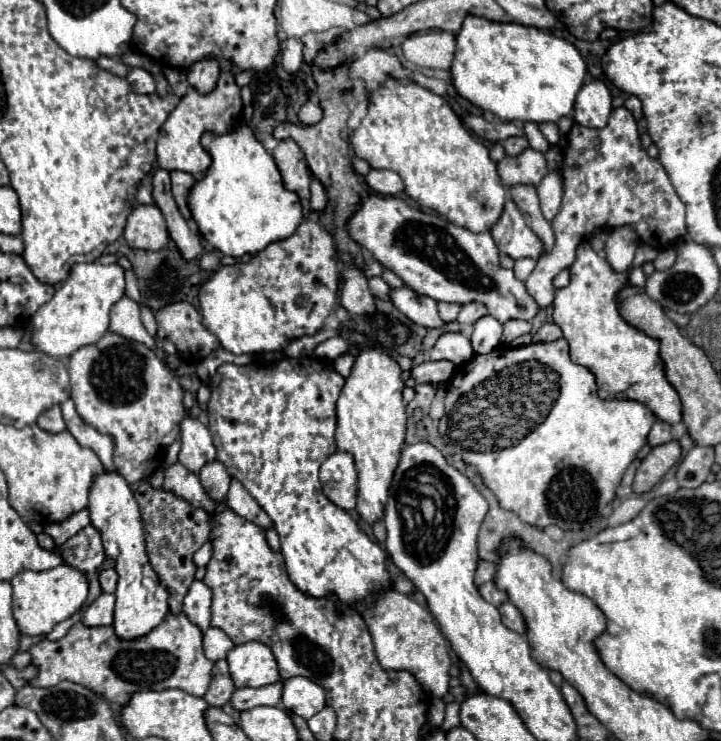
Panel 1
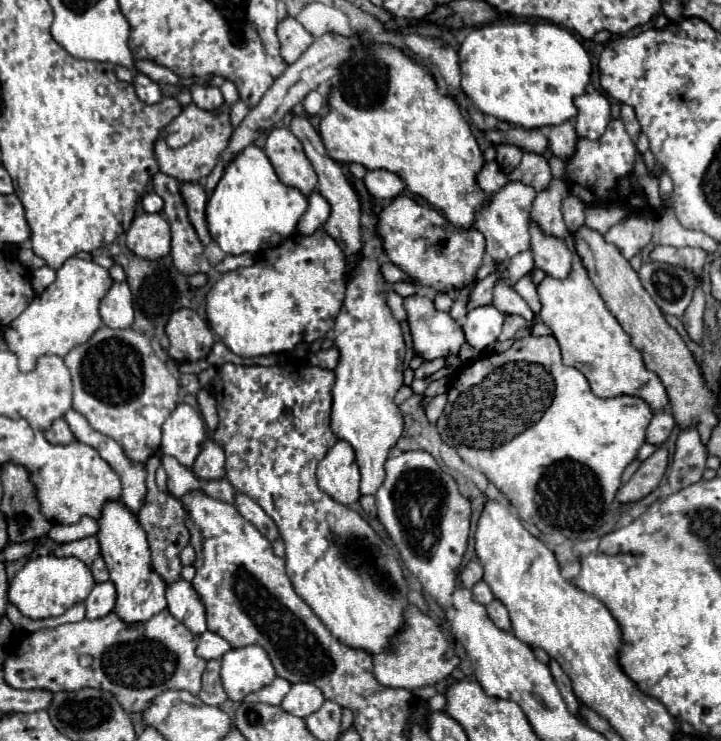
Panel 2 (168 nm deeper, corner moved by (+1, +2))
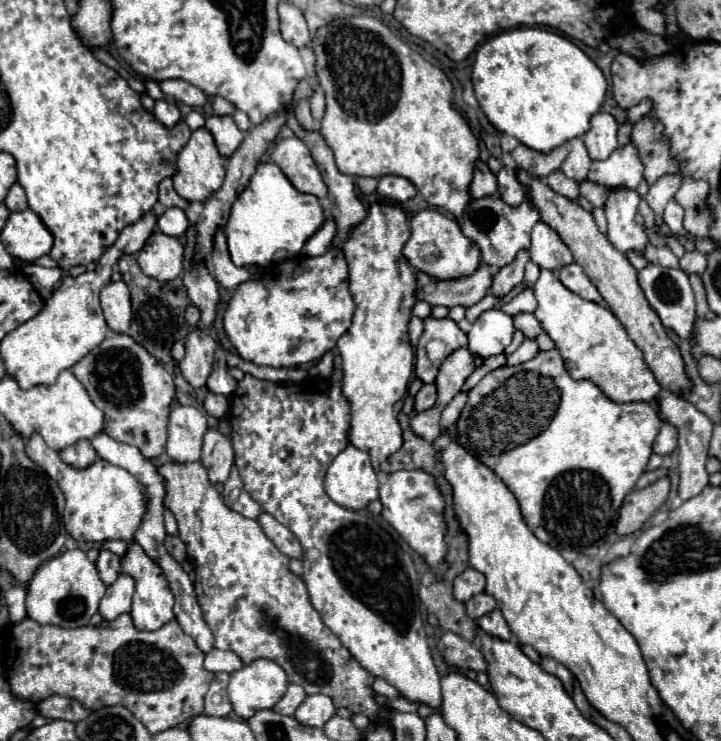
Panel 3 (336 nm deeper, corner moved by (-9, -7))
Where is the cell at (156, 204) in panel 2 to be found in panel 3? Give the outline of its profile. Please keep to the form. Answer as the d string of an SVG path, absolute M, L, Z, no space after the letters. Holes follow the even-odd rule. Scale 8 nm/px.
M170 207L158 217L158 229L172 237L180 237L182 233L186 233L188 225L190 225L190 221L188 221L186 213L178 207Z

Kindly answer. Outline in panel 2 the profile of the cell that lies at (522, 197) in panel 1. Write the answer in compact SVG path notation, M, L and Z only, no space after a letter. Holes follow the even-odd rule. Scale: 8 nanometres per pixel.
M534 222L530 224L534 266L544 270L552 278L566 278L572 272L572 252L564 240L546 236Z

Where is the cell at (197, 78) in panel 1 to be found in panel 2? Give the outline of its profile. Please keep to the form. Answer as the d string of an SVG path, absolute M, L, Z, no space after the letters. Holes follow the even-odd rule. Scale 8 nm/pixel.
M192 86L192 100L198 108L208 110L208 112L216 112L224 104L220 90L210 88L210 86Z

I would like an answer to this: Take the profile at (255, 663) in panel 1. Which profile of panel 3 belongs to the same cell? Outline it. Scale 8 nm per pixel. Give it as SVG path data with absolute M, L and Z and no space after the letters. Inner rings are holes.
M256 659L250 665L230 673L228 695L234 713L250 719L250 711L272 709L286 693L288 679L280 665L270 659Z

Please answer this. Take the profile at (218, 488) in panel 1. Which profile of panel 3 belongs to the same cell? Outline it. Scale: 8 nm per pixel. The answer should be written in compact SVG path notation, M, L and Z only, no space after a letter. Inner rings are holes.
M208 429L202 447L202 465L208 471L212 483L224 483L234 465L234 449L228 437L218 429Z

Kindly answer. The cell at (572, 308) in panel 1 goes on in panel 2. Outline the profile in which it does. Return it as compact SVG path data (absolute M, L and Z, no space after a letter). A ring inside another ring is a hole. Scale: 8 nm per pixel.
M574 254L574 268L568 278L554 280L552 276L546 276L538 284L538 298L542 304L538 316L558 340L564 364L578 368L588 378L590 388L598 398L630 394L646 400L652 410L662 410L668 404L660 378L646 370L642 354L630 344L630 336L604 306L604 300L590 282L578 254Z

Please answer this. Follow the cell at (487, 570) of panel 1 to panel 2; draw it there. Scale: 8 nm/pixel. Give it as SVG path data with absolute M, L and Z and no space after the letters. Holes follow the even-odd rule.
M470 560L468 564L466 564L466 568L462 570L462 574L460 574L460 580L462 580L462 586L464 588L472 588L476 582L480 582L482 580L482 566L476 562L476 560Z

